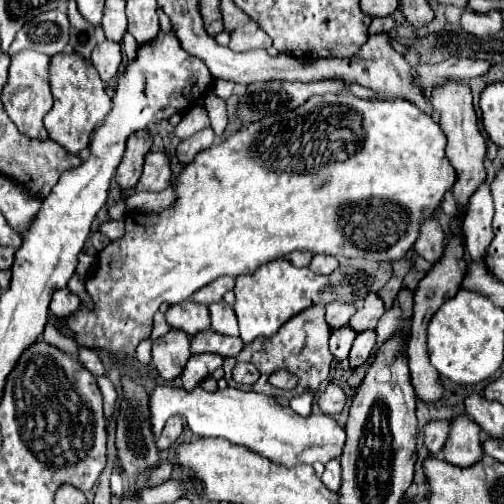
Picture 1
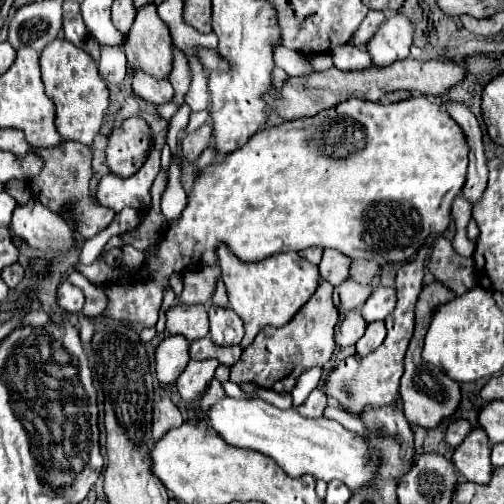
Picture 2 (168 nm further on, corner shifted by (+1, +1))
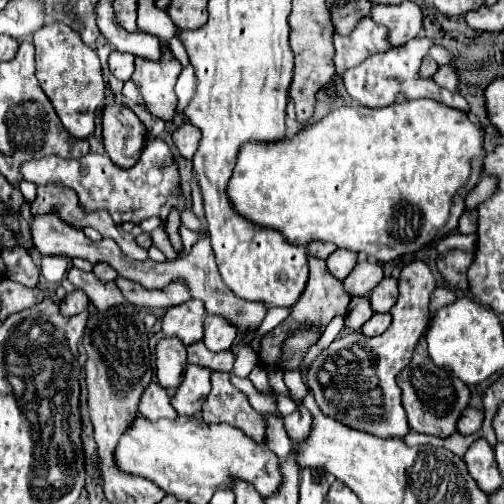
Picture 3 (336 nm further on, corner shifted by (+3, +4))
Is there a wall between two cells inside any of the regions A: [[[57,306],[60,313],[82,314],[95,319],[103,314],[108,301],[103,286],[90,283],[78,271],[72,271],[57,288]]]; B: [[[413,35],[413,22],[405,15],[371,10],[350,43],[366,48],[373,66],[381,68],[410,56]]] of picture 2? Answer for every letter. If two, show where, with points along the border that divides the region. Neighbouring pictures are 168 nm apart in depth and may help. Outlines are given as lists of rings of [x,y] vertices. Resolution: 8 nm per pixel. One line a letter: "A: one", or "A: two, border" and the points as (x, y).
A: two, border (67, 281), (75, 285), (83, 294), (84, 302), (79, 313)
B: two, border (388, 15), (376, 31), (364, 46)

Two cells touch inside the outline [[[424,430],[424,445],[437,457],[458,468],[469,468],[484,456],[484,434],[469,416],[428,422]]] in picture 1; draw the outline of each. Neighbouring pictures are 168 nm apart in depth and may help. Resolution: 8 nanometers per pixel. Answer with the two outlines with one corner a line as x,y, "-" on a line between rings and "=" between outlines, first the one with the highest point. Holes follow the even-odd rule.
460,415
451,420
447,442
442,450
442,460
458,468
469,468
484,456
484,434
469,416
=
441,419
428,422
424,430
424,445
432,453
432,455
440,457
443,447
448,439
452,421
450,419

